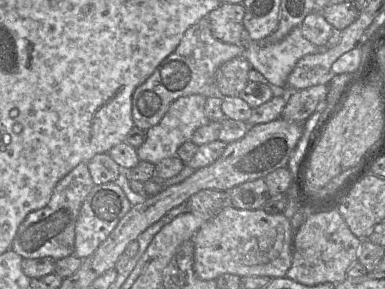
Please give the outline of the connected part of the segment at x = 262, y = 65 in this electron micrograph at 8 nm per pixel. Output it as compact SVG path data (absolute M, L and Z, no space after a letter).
M296 27L281 41L245 44L243 56L277 91L286 91L288 76L296 63L305 55L323 53L327 49L326 45L312 44Z

